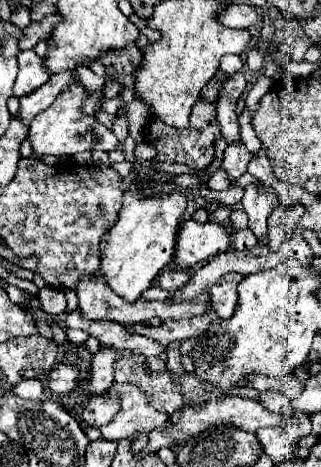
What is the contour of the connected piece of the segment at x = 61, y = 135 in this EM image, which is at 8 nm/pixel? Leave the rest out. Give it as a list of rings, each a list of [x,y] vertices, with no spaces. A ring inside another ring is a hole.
[[[81,83],[69,85],[65,91],[59,93],[59,97],[53,101],[49,109],[45,109],[39,117],[35,117],[29,125],[29,141],[35,149],[35,157],[39,155],[75,155],[81,151],[115,151],[119,145],[119,139],[111,129],[107,129],[101,121],[97,121],[93,115],[87,115],[83,111],[83,101],[87,99],[87,91]]]

